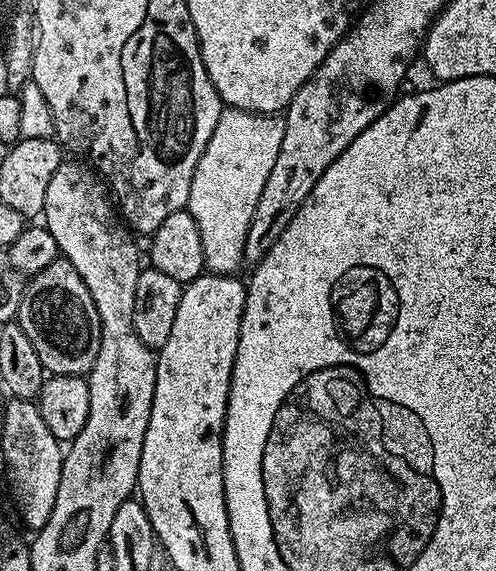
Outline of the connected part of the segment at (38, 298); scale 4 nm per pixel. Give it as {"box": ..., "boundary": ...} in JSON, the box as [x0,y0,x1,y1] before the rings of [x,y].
{"box":[16,259,100,375],"boundary":[[[58,259],[50,263],[50,267],[31,274],[16,317],[49,374],[84,375],[92,368],[100,346],[98,307],[94,307],[94,299],[90,291],[86,291],[82,275],[74,271],[71,263]]]}

